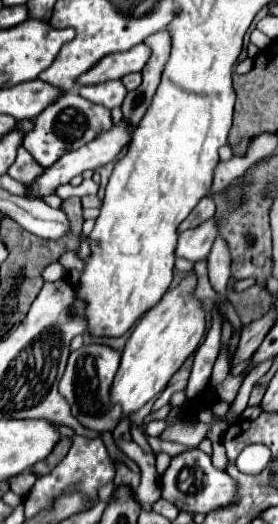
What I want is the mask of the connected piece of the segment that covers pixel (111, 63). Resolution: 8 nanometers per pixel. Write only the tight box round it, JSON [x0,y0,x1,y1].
[76,43,150,85]

